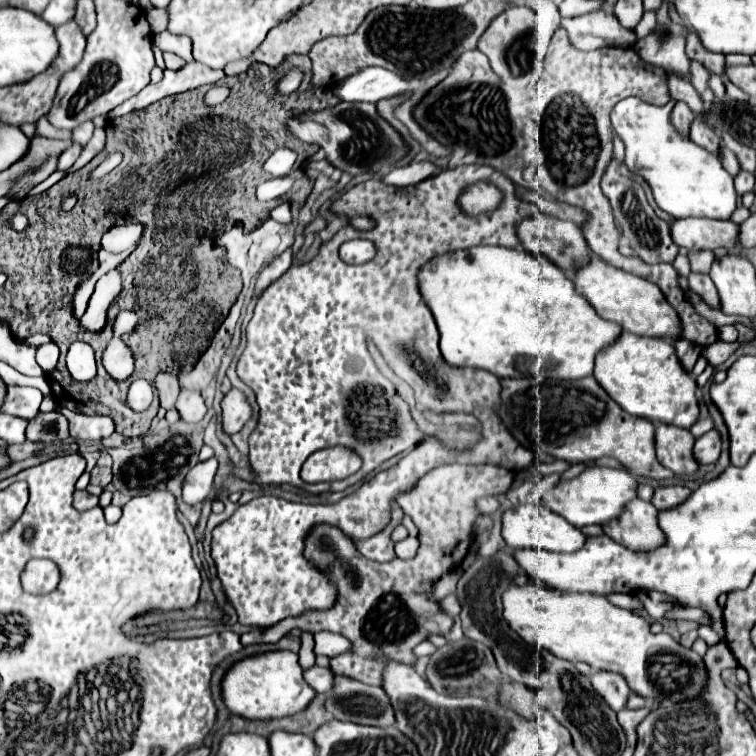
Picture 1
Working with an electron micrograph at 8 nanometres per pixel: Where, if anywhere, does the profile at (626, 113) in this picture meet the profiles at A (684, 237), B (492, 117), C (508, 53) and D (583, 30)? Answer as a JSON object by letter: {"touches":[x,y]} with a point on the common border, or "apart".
{"A":{"touches":[702,217]},"B":{"touches":[635,97]},"C":"apart","D":"apart"}

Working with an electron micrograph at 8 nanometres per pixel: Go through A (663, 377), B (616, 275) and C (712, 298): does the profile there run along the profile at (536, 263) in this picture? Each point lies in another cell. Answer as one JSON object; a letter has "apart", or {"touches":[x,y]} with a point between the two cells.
{"A":{"touches":[601,349]},"B":{"touches":[592,307]},"C":"apart"}

